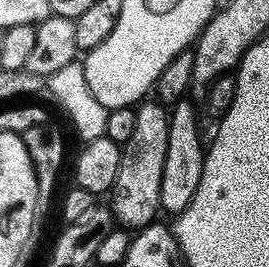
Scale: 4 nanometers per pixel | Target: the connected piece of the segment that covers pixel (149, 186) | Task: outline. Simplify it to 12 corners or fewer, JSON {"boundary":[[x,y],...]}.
{"boundary":[[166,104],[134,109],[109,193],[116,225],[138,230],[160,215],[168,153]]}

